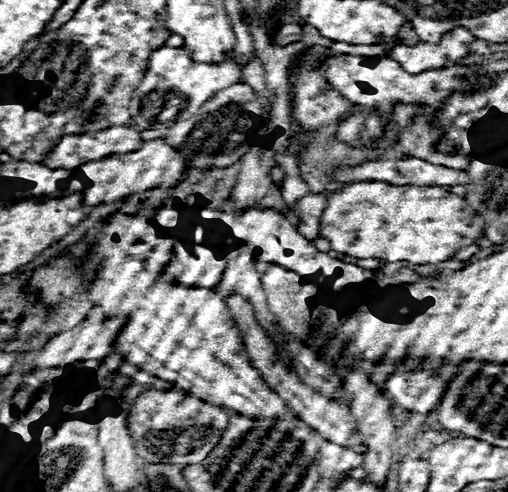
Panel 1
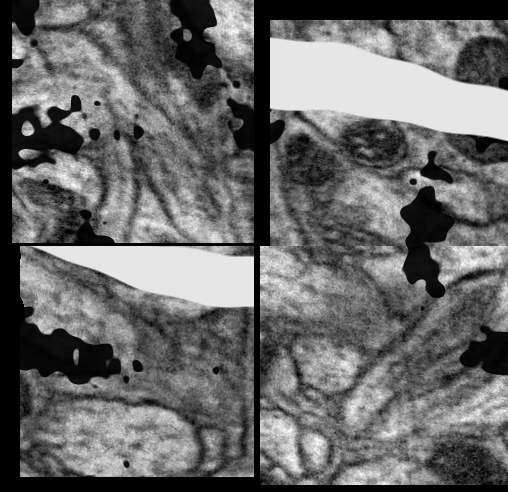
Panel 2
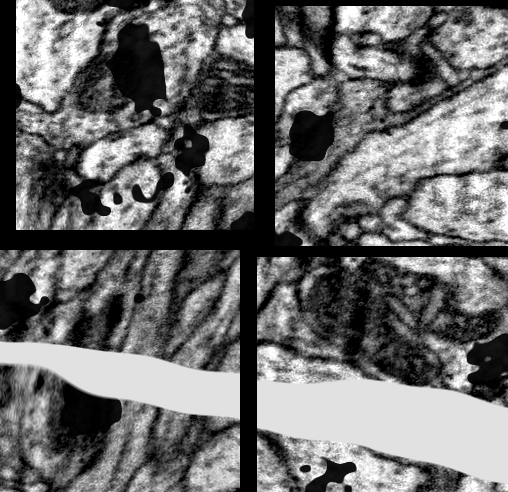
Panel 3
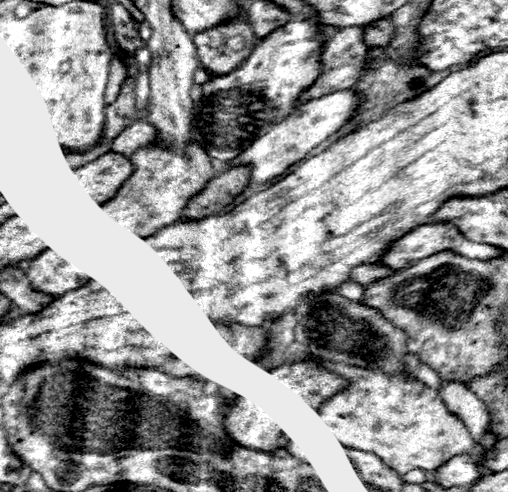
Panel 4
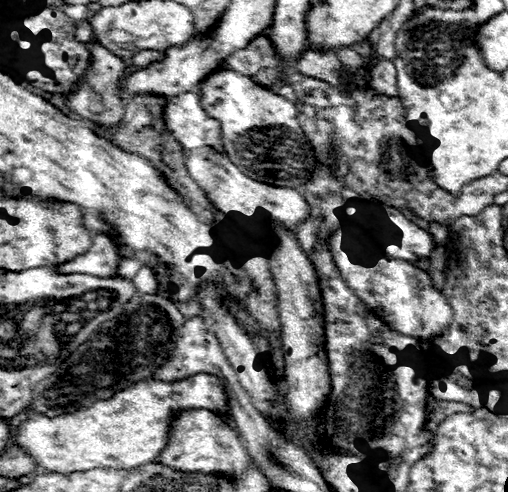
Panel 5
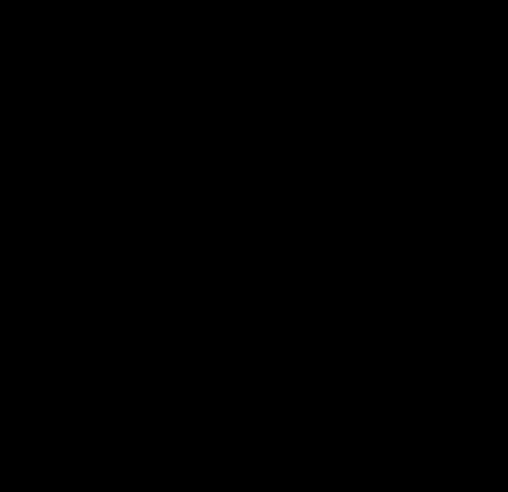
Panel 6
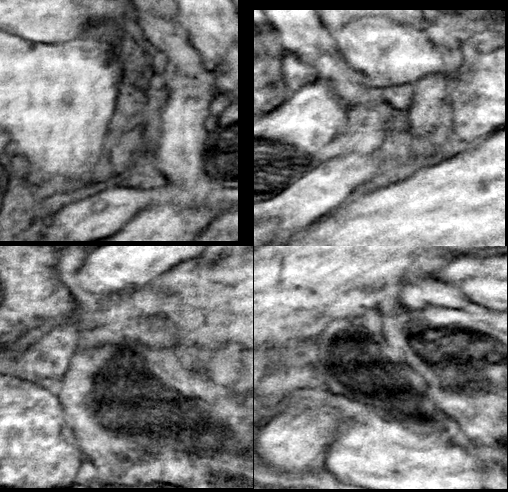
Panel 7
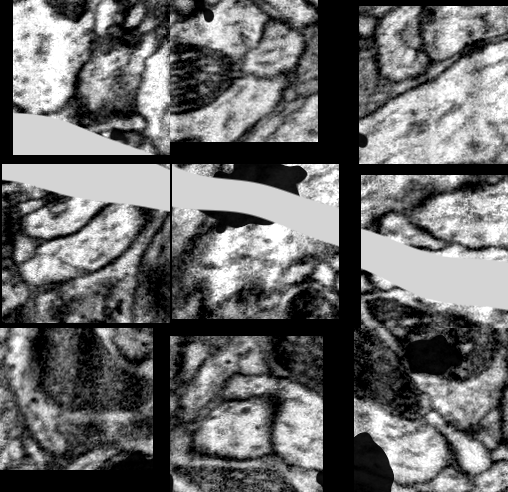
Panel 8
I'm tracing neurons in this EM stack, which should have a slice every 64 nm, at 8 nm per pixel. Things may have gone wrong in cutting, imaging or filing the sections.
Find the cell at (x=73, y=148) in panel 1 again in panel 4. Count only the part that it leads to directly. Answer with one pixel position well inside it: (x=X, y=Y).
(x=23, y=237)

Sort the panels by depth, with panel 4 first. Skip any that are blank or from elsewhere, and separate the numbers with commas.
4, 7, 8, 5, 3, 2, 1

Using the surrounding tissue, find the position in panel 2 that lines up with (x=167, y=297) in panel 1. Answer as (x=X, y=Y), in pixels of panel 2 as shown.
(x=80, y=78)

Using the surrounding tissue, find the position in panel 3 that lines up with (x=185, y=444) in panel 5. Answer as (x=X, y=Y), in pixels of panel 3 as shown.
(x=272, y=465)

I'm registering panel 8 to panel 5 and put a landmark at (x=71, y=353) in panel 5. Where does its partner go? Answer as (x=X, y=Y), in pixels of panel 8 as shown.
(x=399, y=357)

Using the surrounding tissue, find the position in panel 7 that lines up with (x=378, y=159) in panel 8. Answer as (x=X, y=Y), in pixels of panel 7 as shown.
(x=404, y=230)

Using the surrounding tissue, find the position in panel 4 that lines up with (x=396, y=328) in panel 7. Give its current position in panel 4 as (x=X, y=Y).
(x=376, y=285)

